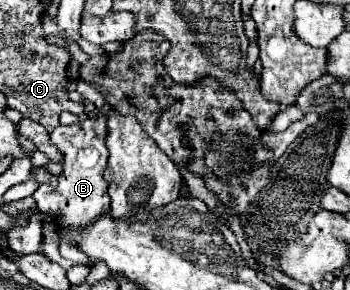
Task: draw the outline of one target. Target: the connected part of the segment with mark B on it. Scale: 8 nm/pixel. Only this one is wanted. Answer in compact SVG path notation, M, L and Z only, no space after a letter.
M106 115L102 117L88 117L84 121L72 123L72 125L60 125L50 133L52 143L64 153L64 173L58 177L58 185L52 191L48 185L40 185L34 191L34 199L40 211L52 213L58 217L58 223L62 225L62 245L60 255L64 259L70 259L74 263L86 263L88 257L76 247L78 233L96 221L110 205L108 199L108 181L104 179L104 169L108 161L108 149L106 149Z

